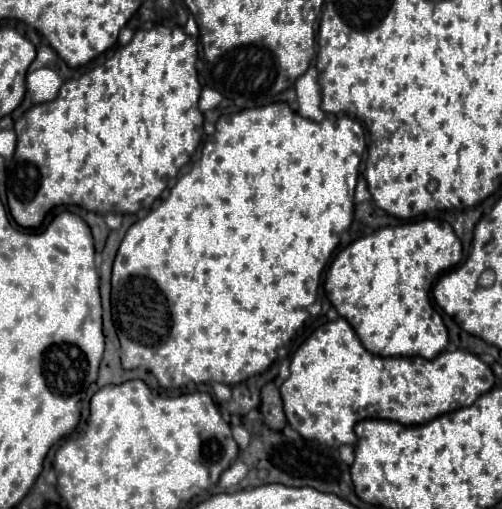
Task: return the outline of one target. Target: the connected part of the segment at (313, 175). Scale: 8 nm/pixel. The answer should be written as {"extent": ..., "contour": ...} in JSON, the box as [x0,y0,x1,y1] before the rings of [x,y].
{"extent":[111,103,367,387],"contour":[[[273,103],[273,105],[265,105],[265,107],[253,107],[253,109],[245,109],[241,113],[235,113],[235,115],[223,115],[219,117],[217,121],[217,131],[215,135],[207,137],[205,145],[203,145],[203,151],[201,151],[201,159],[197,163],[193,163],[191,171],[185,173],[177,185],[171,189],[169,197],[165,201],[161,201],[161,205],[157,209],[153,209],[145,219],[137,221],[135,225],[129,227],[119,251],[117,251],[117,257],[115,257],[115,265],[113,265],[113,293],[111,293],[111,305],[113,305],[113,321],[115,321],[115,327],[117,327],[117,335],[119,335],[119,341],[121,341],[121,363],[123,363],[123,368],[125,370],[141,368],[146,369],[150,373],[153,373],[159,381],[161,387],[181,387],[181,385],[187,385],[187,381],[193,381],[193,383],[209,383],[209,381],[223,381],[227,385],[235,385],[235,383],[241,383],[245,381],[247,377],[253,377],[253,375],[259,375],[263,373],[277,357],[277,351],[287,345],[291,341],[291,337],[295,335],[295,331],[305,323],[305,319],[309,317],[307,313],[307,307],[317,299],[317,287],[320,286],[321,273],[325,266],[328,266],[333,257],[333,251],[340,251],[343,249],[343,244],[341,241],[341,235],[349,230],[354,218],[354,193],[355,193],[355,183],[359,179],[359,167],[361,165],[361,159],[359,156],[363,155],[363,151],[366,150],[367,143],[365,139],[365,133],[363,133],[363,127],[357,119],[351,119],[347,115],[343,117],[325,117],[321,123],[315,123],[315,121],[309,121],[309,119],[303,119],[299,117],[297,113],[293,113],[289,109],[287,103]]]}

